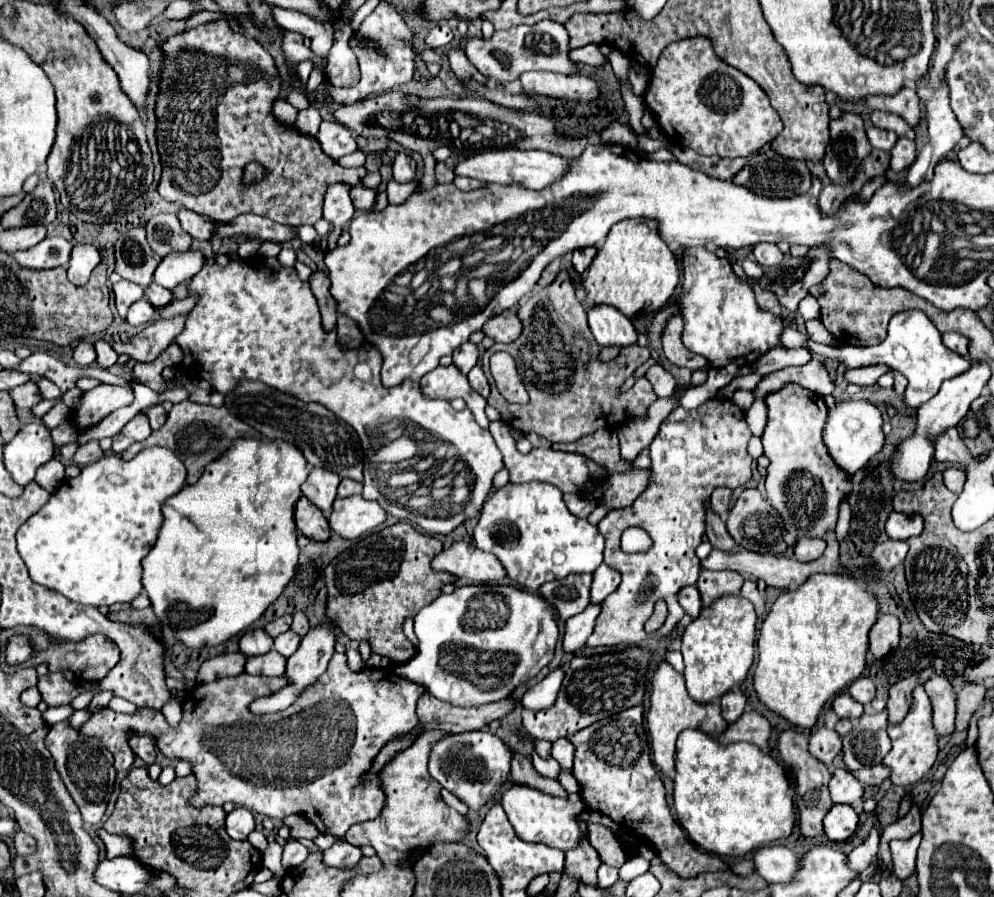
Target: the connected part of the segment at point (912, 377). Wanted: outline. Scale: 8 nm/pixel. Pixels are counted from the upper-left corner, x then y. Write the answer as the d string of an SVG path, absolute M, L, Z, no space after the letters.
M906 310L896 314L890 320L888 326L888 336L882 344L878 346L826 346L805 338L804 334L792 327L785 327L780 337L781 344L786 348L808 347L812 352L816 352L818 356L826 358L826 360L838 360L840 364L844 364L846 368L862 368L862 366L872 366L872 364L886 364L892 370L902 372L908 380L908 385L904 392L904 404L912 410L916 410L920 404L928 402L938 390L940 384L948 378L960 376L970 368L970 362L966 358L962 358L960 354L948 350L942 340L940 340L940 332L934 328L934 324L928 320L926 314L922 314L920 310Z

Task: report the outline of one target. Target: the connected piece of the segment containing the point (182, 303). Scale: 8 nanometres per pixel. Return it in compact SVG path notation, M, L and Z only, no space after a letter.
M188 296L184 300L174 300L168 308L162 308L160 314L162 318L170 318L170 316L176 316L176 314L186 314L192 310L192 304L198 302L198 296Z

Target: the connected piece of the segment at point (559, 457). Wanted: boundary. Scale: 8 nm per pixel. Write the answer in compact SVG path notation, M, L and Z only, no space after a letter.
M490 422L488 428L496 440L496 446L502 450L504 456L504 466L510 472L510 482L512 484L524 484L524 482L548 482L552 486L556 486L562 494L576 494L576 492L584 492L588 488L588 484L596 482L598 478L594 478L594 474L590 474L588 470L588 456L584 454L570 454L570 452L562 452L562 450L550 450L550 448L532 448L528 454L518 452L516 448L516 440L510 432L510 428L504 422Z

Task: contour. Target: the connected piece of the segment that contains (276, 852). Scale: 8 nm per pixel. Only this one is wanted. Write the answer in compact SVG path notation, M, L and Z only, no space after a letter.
M277 842L269 843L267 849L262 853L262 865L274 874L274 878L282 880L287 874L287 870L281 863L283 846Z

